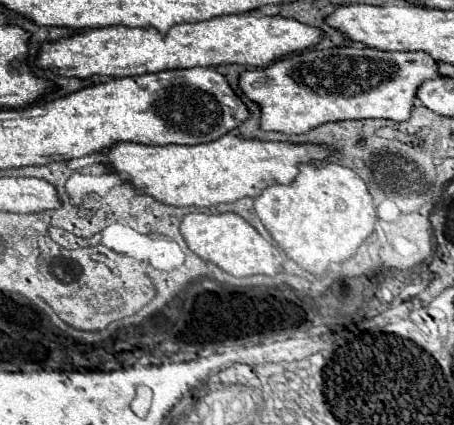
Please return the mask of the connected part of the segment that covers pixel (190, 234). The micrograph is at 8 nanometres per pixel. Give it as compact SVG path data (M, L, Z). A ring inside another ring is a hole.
M189 213L181 221L181 235L195 255L215 263L235 277L249 277L257 273L277 275L283 269L283 257L279 255L279 249L263 239L259 231L237 213Z

